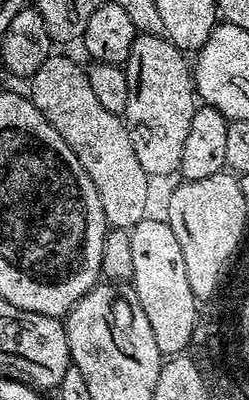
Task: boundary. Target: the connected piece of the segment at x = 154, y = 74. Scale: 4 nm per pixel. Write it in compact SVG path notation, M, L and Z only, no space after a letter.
M136 34L125 64L129 81L129 105L122 118L141 169L147 176L178 172L182 149L197 108L195 77L188 56L163 35Z

